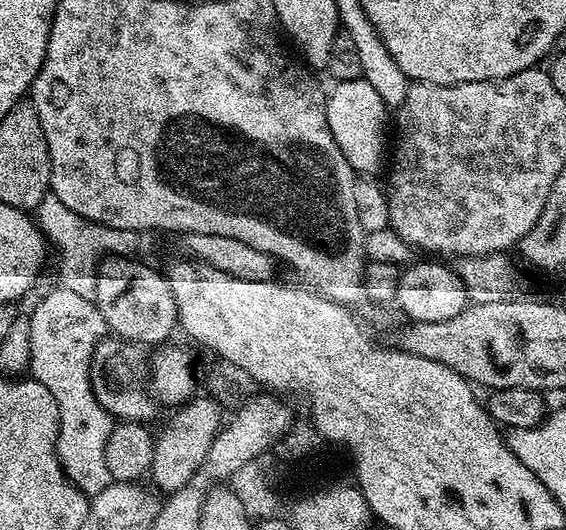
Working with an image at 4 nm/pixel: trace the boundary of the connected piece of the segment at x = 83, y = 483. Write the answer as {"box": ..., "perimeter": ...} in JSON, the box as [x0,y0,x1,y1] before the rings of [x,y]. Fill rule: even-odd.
{"box":[30,285,114,496],"perimeter":[[[57,285],[56,290],[46,295],[36,307],[30,311],[30,374],[37,382],[50,388],[50,396],[58,400],[60,409],[60,435],[56,441],[56,455],[64,469],[64,475],[86,495],[95,496],[102,493],[113,483],[110,468],[106,466],[106,444],[110,440],[110,432],[114,425],[111,414],[98,404],[90,384],[90,364],[94,356],[94,348],[109,333],[106,320],[95,302],[85,300],[82,296],[70,292],[70,288]]]}

